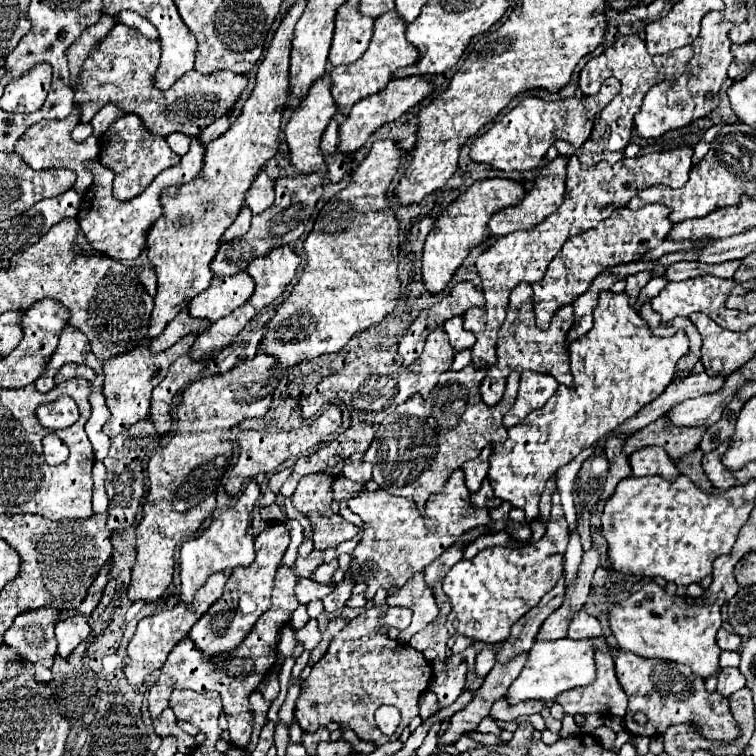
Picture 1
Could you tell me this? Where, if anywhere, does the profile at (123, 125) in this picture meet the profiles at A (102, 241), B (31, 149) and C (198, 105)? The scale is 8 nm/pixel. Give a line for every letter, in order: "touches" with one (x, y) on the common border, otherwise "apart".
A: touches (135, 195)
B: touches (99, 147)
C: touches (145, 125)

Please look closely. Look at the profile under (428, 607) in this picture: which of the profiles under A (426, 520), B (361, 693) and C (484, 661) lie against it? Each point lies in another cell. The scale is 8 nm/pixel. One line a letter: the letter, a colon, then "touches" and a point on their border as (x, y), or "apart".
A: touches (410, 578)
B: touches (401, 642)
C: apart

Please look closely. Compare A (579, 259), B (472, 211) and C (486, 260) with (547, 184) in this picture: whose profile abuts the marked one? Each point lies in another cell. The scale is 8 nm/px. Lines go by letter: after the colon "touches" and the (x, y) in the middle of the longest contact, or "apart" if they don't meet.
A: apart
B: touches (501, 209)
C: touches (547, 215)

